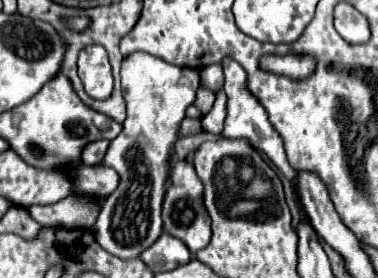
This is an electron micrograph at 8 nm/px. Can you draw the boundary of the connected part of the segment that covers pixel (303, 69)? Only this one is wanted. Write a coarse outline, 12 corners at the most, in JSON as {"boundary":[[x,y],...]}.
{"boundary":[[264,56],[264,70],[290,78],[306,78],[314,58]]}

